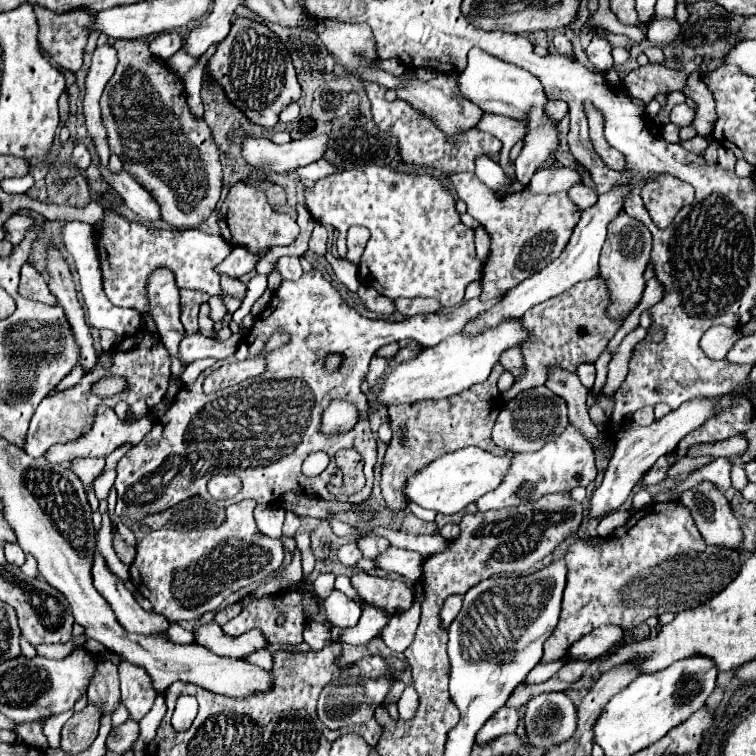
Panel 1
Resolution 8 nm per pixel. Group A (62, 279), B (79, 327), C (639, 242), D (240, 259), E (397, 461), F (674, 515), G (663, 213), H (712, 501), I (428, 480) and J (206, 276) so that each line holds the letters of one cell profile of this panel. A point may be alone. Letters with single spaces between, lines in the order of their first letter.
A B
C
D
E
F
G
H
I
J

